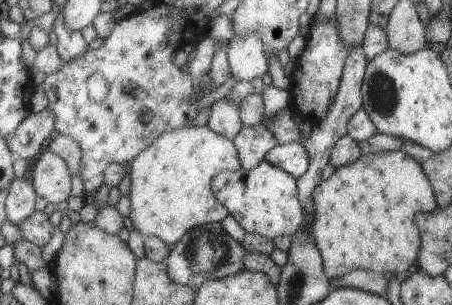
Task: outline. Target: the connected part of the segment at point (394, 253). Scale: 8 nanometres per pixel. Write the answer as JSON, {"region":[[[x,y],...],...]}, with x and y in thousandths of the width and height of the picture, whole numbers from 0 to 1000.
{"region":[[[887,495],[799,505],[772,538],[746,548],[721,590],[690,623],[695,669],[688,777],[710,833],[719,908],[735,915],[774,885],[814,885],[876,902],[907,879],[923,852],[927,764],[912,728],[920,695],[956,695],[965,682],[958,616],[920,525]]]}

